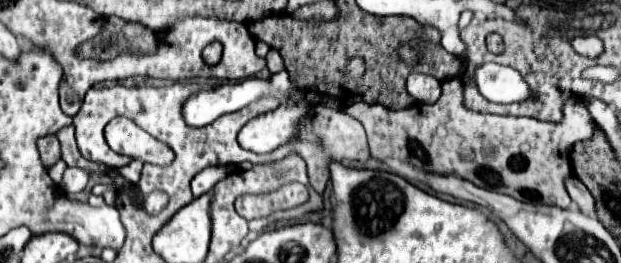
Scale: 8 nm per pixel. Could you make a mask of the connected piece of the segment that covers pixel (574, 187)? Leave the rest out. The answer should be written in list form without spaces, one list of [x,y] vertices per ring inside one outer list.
[[[569,177],[569,179],[565,179],[565,183],[567,183],[567,193],[569,193],[569,197],[571,197],[573,201],[577,201],[579,209],[585,211],[585,213],[593,213],[593,211],[595,211],[595,201],[593,201],[589,189],[587,189],[577,177]]]

